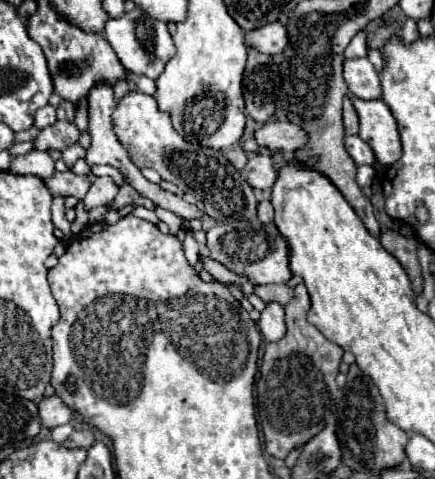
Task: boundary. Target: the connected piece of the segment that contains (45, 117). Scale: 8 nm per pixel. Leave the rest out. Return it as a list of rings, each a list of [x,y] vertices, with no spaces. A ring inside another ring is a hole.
[[[50,104],[44,106],[44,108],[40,108],[40,110],[36,112],[36,116],[34,116],[34,126],[36,126],[38,130],[42,130],[42,128],[54,124],[54,122],[56,122],[56,108],[52,108]]]

